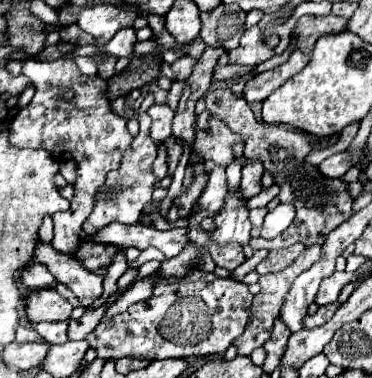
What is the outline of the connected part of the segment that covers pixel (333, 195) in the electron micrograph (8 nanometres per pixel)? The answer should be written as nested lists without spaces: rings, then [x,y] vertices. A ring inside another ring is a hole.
[[[219,89],[219,91],[207,91],[205,103],[209,115],[219,117],[233,133],[239,133],[245,141],[245,157],[249,159],[263,159],[265,169],[275,177],[275,183],[281,187],[279,201],[291,203],[297,209],[295,221],[289,229],[285,229],[277,239],[266,240],[262,237],[251,238],[250,245],[254,251],[260,249],[281,249],[303,243],[303,245],[321,245],[327,239],[327,233],[347,221],[351,217],[351,205],[353,197],[347,191],[347,183],[341,179],[325,179],[317,167],[311,167],[305,163],[307,153],[311,151],[311,143],[303,133],[295,133],[287,127],[279,125],[267,125],[259,123],[247,105],[245,99],[237,99],[231,91]]]

